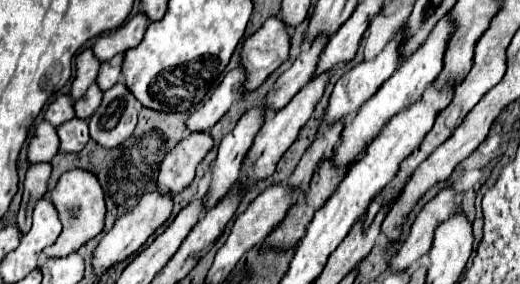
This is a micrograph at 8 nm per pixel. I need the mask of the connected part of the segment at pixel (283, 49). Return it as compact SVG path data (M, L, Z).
M269 17L251 37L245 39L241 63L247 69L245 89L257 89L289 57L289 25L281 17Z

